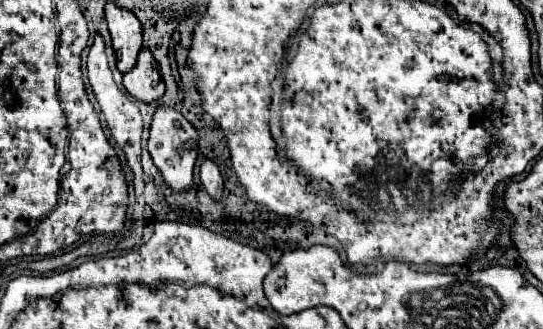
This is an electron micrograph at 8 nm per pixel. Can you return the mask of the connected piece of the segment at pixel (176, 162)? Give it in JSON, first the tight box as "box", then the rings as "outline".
{"box":[149,107,199,193],"outline":[[[159,107],[155,111],[149,131],[149,153],[153,157],[155,167],[161,171],[161,177],[167,187],[171,187],[175,193],[193,187],[193,167],[199,155],[199,135],[197,129],[181,113],[169,107]]]}

